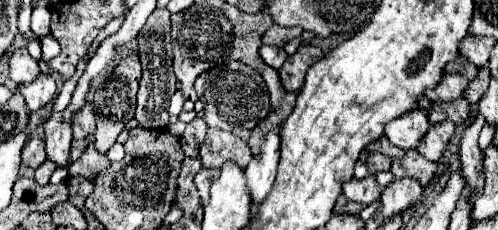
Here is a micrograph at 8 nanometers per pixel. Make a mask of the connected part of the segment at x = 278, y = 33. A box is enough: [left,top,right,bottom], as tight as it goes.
[262,25,302,47]

